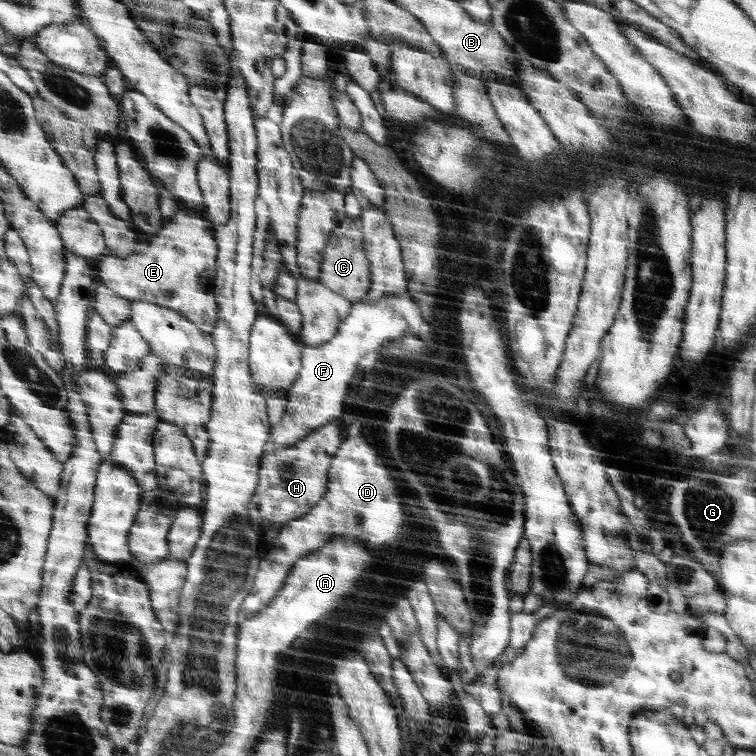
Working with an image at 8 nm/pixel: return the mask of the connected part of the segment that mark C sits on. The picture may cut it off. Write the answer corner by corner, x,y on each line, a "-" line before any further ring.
347,217
333,232
323,254
322,269
318,282
331,287
336,294
343,295
353,304
364,300
371,289
371,261
367,258
364,246
363,230
360,230
360,220

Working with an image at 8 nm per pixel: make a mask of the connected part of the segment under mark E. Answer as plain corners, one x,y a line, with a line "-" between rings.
185,205
180,206
180,210
166,220
166,224
160,228
160,232
154,236
146,252
136,252
130,258
116,258
108,256
100,262
100,280
110,290
115,291
122,298
129,301
134,298
144,299
155,305
160,305
185,316
191,320
205,334
210,334
219,322
219,305
214,302
214,276
216,276
216,239
215,232
212,232
210,221
202,220
198,216
192,216

